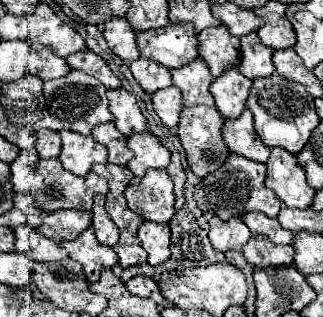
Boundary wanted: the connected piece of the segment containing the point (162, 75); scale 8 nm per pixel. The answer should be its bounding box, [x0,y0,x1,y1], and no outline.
[129,58,171,94]

